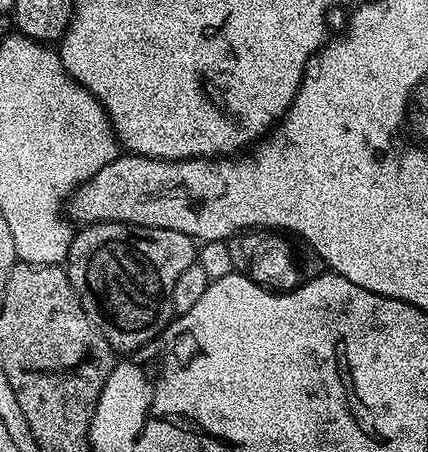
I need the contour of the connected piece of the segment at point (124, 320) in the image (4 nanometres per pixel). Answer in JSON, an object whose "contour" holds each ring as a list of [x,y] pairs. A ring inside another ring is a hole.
{"contour":[[[104,221],[98,225],[78,228],[73,235],[67,258],[69,282],[83,307],[87,319],[107,339],[115,351],[132,351],[155,339],[173,320],[175,314],[171,303],[171,291],[175,279],[195,264],[198,246],[194,238],[183,235],[183,231],[167,231],[142,225],[125,225],[122,221]]]}

